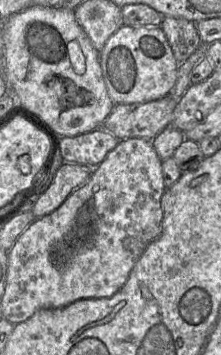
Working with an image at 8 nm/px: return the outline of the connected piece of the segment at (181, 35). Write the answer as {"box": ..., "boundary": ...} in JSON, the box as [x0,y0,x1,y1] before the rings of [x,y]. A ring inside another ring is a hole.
{"box":[161,16,203,63],"boundary":[[[165,16],[161,28],[178,63],[183,63],[187,60],[203,44],[195,22],[183,18]]]}

